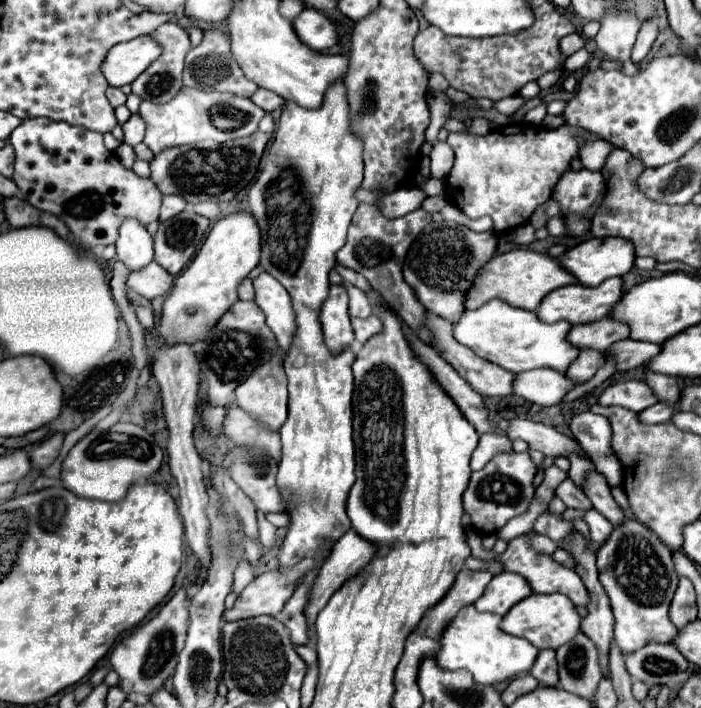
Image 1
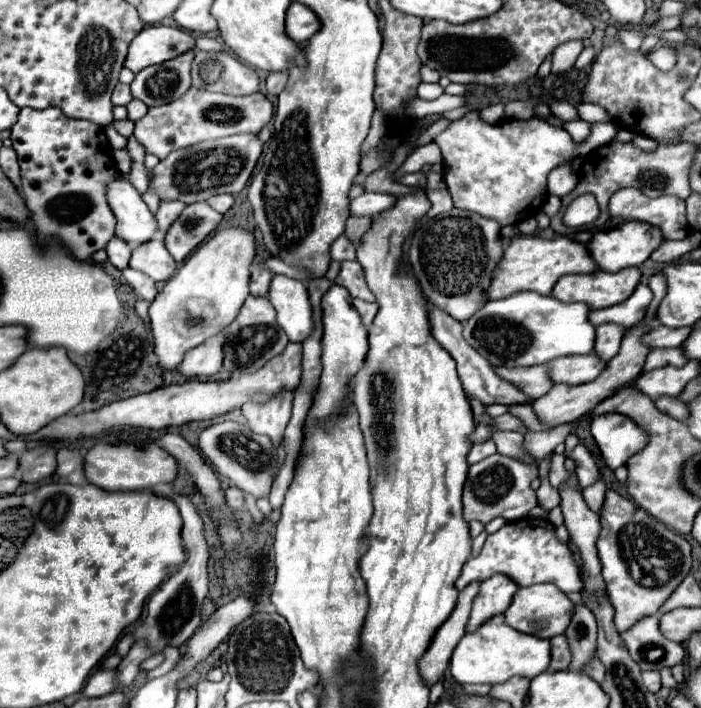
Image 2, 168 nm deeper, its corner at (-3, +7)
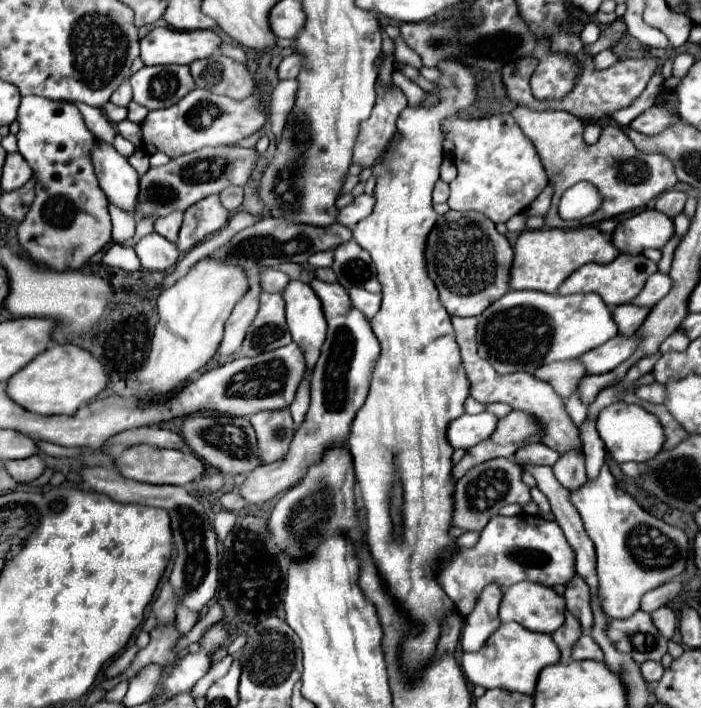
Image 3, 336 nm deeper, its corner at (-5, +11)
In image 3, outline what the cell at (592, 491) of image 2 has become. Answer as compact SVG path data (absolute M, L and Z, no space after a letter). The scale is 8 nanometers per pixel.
M584 421L580 425L580 437L582 437L582 451L586 455L586 473L588 473L588 479L596 479L602 465L604 465L604 443L602 439L598 437L598 431L596 431L596 425L590 423L590 421Z

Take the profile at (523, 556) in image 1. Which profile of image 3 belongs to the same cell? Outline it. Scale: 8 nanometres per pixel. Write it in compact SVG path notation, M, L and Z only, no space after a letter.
M520 513L514 517L500 517L500 515L492 517L480 535L480 541L474 547L460 549L454 557L450 557L448 561L444 561L440 565L438 581L444 589L444 593L456 603L458 611L462 615L468 615L474 609L476 597L488 583L498 583L502 587L510 587L520 581L534 581L534 583L554 587L554 585L566 585L574 575L576 575L576 553L572 553L572 547L568 545L560 525L556 525L556 521L542 519L540 515Z

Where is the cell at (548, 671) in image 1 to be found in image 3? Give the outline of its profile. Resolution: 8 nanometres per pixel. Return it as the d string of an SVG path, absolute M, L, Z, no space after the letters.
M568 613L564 625L552 633L552 639L556 641L556 645L562 653L562 657L560 657L562 663L568 663L572 659L572 645L580 639L580 635L582 635L582 629L580 629L578 619L572 613Z

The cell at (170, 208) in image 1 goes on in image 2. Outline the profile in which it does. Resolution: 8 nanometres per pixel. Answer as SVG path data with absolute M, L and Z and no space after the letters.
M162 201L160 209L156 213L156 221L158 221L158 233L156 237L162 239L166 235L166 231L170 229L170 225L178 219L178 215L184 211L186 205L182 205L182 201Z

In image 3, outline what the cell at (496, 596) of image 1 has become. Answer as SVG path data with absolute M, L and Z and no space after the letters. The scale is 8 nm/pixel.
M492 583L484 587L480 593L474 611L464 619L462 629L462 649L464 651L478 651L484 641L498 629L498 607L502 601L502 589Z

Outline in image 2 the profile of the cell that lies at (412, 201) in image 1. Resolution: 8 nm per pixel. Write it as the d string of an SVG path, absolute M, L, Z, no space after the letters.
M362 193L360 197L350 201L352 217L374 217L394 205L396 197L388 193Z

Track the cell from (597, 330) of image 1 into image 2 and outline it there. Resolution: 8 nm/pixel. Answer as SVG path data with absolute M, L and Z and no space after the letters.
M640 283L636 287L636 291L632 293L630 299L626 299L624 303L618 303L614 307L606 307L606 309L596 309L590 313L590 321L594 325L602 325L602 323L618 323L624 327L634 327L640 319L644 319L646 309L652 301L652 291L648 285Z

